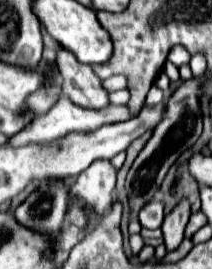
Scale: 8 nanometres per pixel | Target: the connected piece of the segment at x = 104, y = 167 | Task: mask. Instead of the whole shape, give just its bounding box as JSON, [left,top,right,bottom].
[70,159,116,217]

